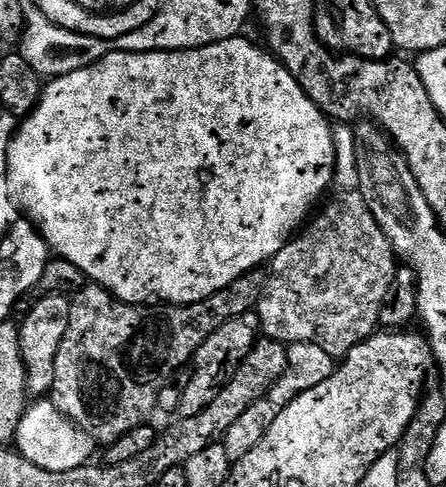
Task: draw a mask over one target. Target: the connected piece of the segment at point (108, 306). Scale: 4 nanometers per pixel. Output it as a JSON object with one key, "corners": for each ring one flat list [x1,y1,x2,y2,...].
{"corners":[[261,272,245,273,240,279,236,279,232,283,228,283,228,287,224,287,220,291,216,291,216,295,208,295,208,299,200,299,191,305,172,305,169,303,131,303,128,301,119,301,117,297,111,295,108,290,102,286,88,283,79,293,70,297,70,314,68,315,68,331,64,331,62,342,60,343,60,351,56,355,56,379,52,383,48,397,54,402,62,414,67,417,74,425,90,437,90,440,99,446,105,447,116,443,116,439,120,439,120,435,128,435,128,431,132,431,136,427,147,424,151,420,150,416,156,413,158,409,158,396,163,385,175,376,177,369,185,370,187,366,194,360,194,352,204,343,204,339,208,339,208,335,212,335,212,331,216,331,220,327,224,327,224,323,228,323,228,319,236,319,236,315,244,315,257,310,258,300,262,294,262,283,264,277]]}

